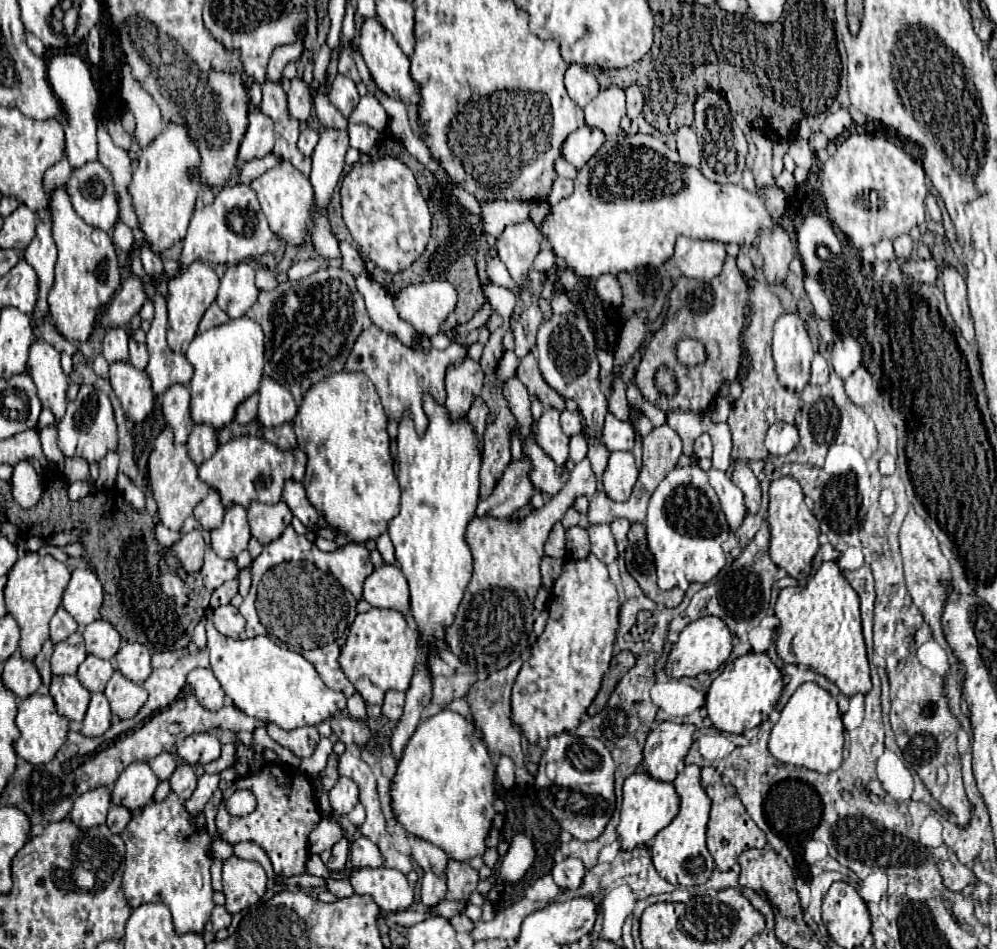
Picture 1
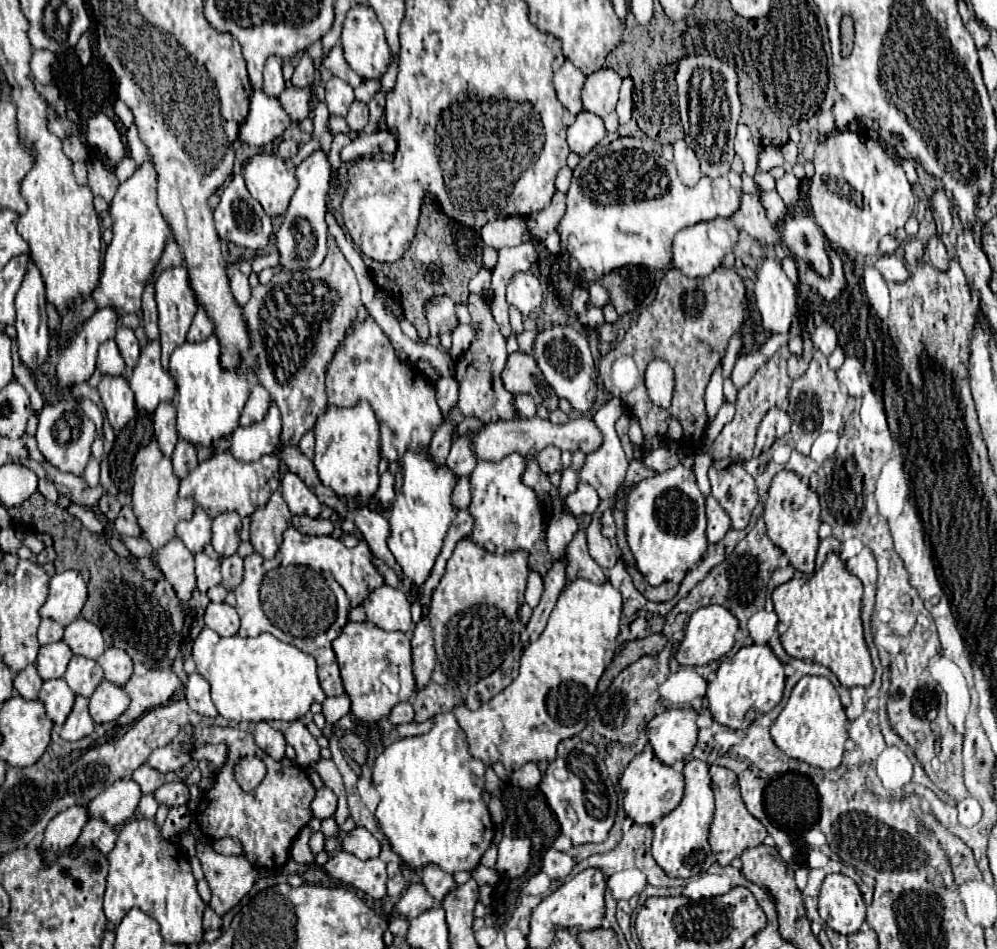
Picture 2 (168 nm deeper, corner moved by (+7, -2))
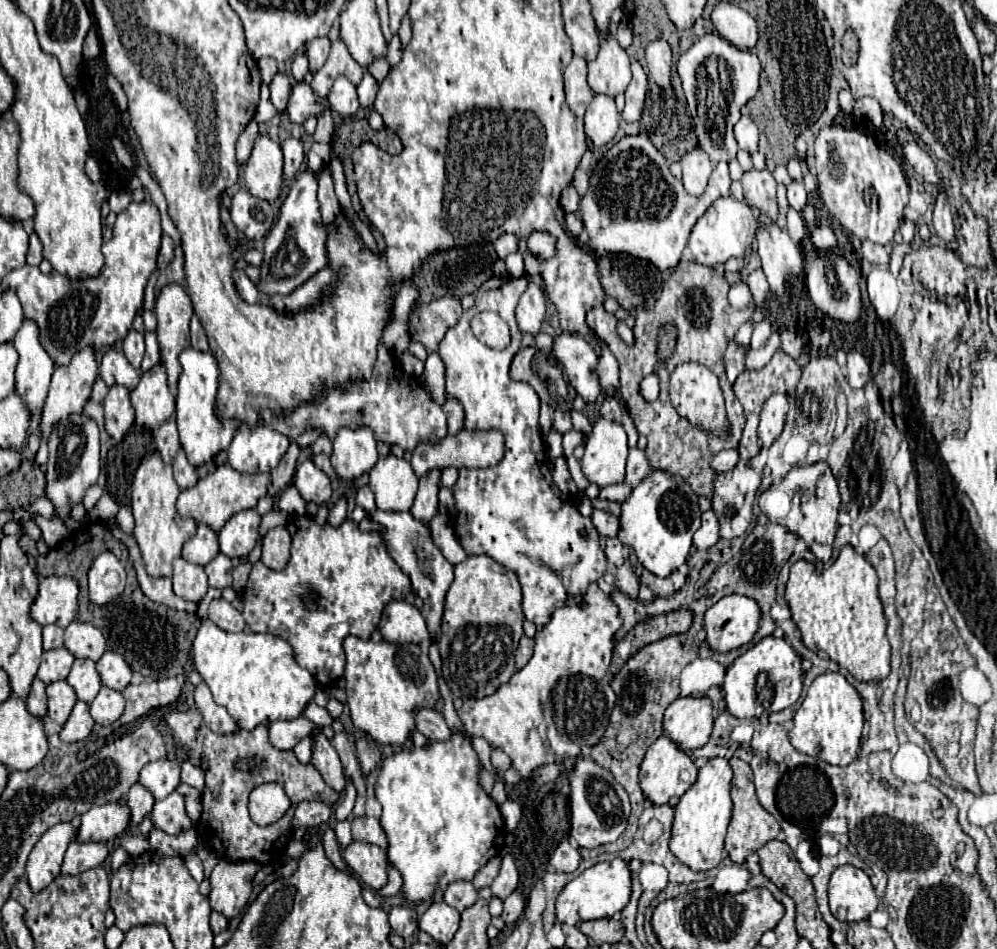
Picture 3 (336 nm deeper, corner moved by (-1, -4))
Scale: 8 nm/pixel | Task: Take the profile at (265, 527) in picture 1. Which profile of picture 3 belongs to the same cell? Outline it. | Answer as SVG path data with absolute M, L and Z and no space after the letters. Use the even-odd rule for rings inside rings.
M276 526L266 532L262 542L262 558L268 568L282 570L290 560L290 534L286 526Z

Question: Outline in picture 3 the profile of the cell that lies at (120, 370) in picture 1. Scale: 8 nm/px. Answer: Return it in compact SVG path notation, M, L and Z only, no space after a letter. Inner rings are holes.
M112 386L104 398L106 432L114 440L122 440L128 428L134 424L134 406L130 402L130 390L124 386Z

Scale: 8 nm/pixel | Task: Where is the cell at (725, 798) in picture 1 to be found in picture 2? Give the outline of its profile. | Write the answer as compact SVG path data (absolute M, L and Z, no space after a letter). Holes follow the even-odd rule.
M712 764L710 774L712 774L712 790L714 790L714 796L716 796L716 814L714 814L714 822L712 822L712 828L710 828L710 846L712 846L712 852L716 856L716 862L720 866L728 866L746 848L760 846L764 842L764 838L768 836L768 832L766 832L764 824L760 820L756 820L746 810L746 804L742 802L738 780L736 780L734 772L728 770L728 768Z

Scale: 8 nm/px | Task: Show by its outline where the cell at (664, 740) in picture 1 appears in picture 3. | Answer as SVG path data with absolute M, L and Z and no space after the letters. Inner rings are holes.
M678 698L664 712L664 734L684 752L702 748L712 732L710 698Z

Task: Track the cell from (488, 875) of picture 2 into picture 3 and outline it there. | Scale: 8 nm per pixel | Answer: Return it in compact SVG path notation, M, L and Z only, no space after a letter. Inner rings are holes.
M506 854L502 858L502 864L500 864L500 872L498 876L494 878L490 890L498 896L498 898L508 898L514 890L516 890L516 884L518 884L518 870L516 870L516 864L514 864L514 858L512 854Z

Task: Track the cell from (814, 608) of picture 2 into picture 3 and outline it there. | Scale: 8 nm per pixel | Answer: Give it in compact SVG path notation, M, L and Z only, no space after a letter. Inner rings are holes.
M844 546L836 562L822 572L814 572L814 566L804 560L792 564L784 598L790 606L792 620L802 634L802 644L808 650L826 652L830 660L846 668L860 682L880 682L890 674L890 644L886 638L886 618L882 612L882 602L878 598L878 576L870 562L864 556L856 554L852 546Z

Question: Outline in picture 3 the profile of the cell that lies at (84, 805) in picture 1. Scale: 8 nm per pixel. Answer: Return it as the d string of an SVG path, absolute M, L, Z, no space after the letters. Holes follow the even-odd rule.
M60 822L42 834L26 864L26 878L32 890L46 888L60 874L66 848L76 838L76 832L78 828L72 822Z

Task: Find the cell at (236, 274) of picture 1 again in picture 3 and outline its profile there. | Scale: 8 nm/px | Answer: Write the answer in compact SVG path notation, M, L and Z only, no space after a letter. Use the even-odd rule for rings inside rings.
M236 268L236 270L234 270L234 284L236 284L238 294L240 294L246 302L250 302L250 304L258 302L260 292L258 292L258 288L250 282L250 278L246 276L246 272L244 272L242 268Z

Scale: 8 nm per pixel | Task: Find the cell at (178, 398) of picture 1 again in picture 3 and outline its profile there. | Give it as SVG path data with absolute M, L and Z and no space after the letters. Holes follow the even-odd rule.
M168 418L156 432L154 432L154 442L158 452L162 454L164 462L172 462L174 454L180 450L180 440L178 440L178 428L176 428L176 420Z

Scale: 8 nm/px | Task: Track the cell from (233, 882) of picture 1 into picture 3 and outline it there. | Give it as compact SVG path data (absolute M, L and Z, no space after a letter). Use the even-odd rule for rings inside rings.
M220 860L210 874L210 906L212 910L234 918L248 904L254 888L254 876L262 866L256 862Z

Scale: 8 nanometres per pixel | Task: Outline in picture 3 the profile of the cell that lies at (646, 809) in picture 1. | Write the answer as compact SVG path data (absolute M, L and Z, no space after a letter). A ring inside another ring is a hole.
M660 736L646 750L646 756L640 764L638 780L644 798L650 800L654 806L662 806L662 804L670 804L674 796L684 796L686 790L696 782L696 774L698 768L694 766L692 758L686 752L678 750L678 746L674 746L674 742L668 736Z

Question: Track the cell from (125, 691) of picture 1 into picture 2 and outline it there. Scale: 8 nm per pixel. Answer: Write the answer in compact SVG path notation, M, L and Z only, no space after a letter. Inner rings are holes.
M102 680L98 684L98 688L94 690L94 694L90 696L88 710L96 724L104 724L104 722L112 722L120 714L124 714L128 704L130 704L130 698L120 686L110 684L108 680Z

